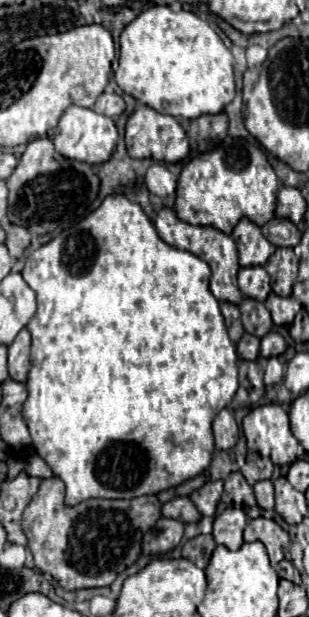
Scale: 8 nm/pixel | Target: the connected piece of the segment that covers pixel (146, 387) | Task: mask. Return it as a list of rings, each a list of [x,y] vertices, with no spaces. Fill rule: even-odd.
[[[108,195],[102,205],[76,225],[78,231],[62,231],[58,237],[38,247],[24,263],[22,277],[30,289],[36,291],[38,311],[26,329],[32,335],[32,368],[28,373],[26,387],[28,397],[22,409],[24,421],[30,429],[32,445],[36,453],[50,465],[56,477],[66,485],[66,505],[76,505],[92,497],[106,499],[134,499],[142,495],[154,495],[168,487],[176,487],[186,479],[206,471],[214,451],[212,419],[224,409],[238,389],[238,355],[236,347],[228,339],[228,329],[220,313],[220,303],[208,289],[210,267],[190,251],[176,249],[164,243],[154,223],[142,211],[140,205],[128,201],[124,195]]]

